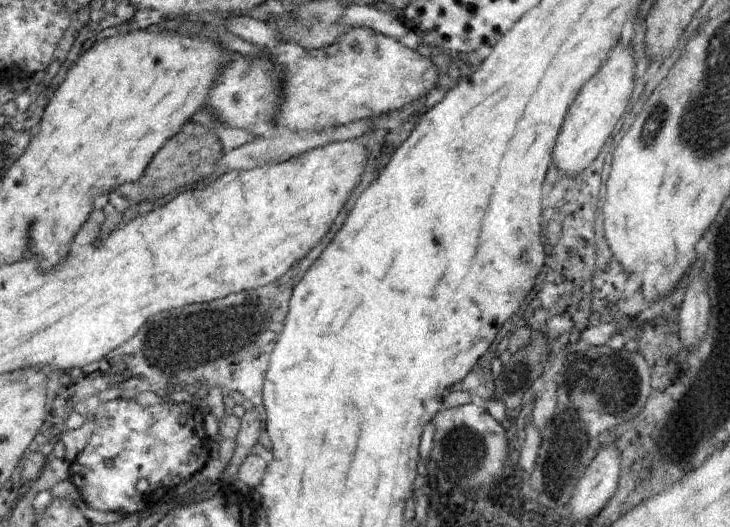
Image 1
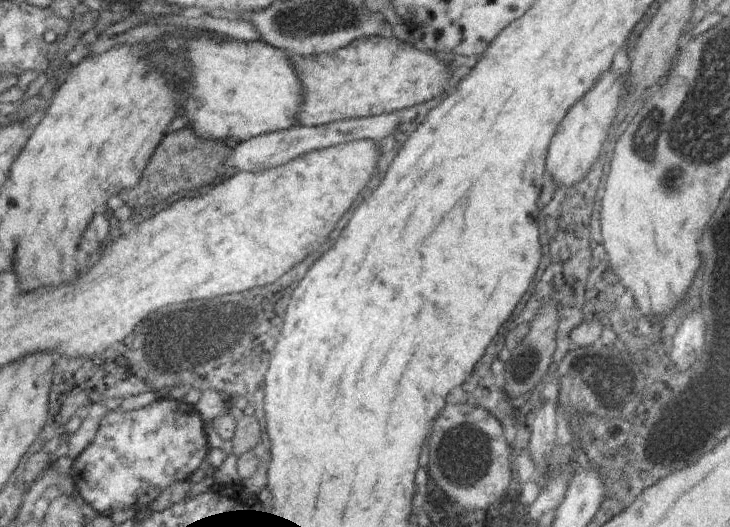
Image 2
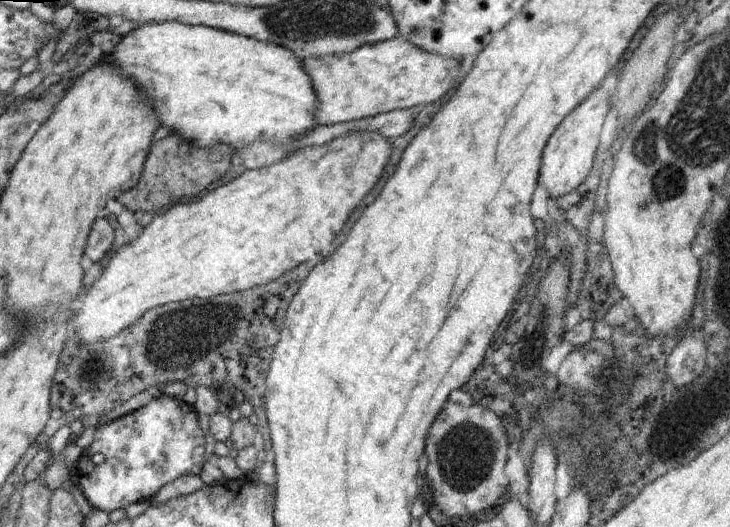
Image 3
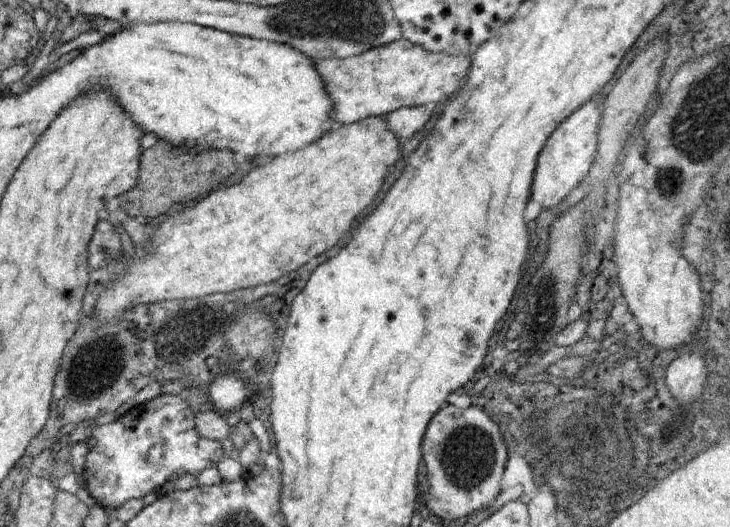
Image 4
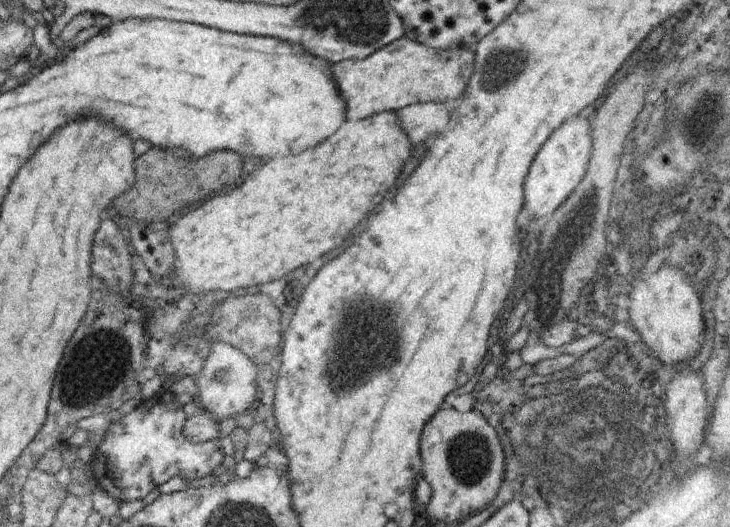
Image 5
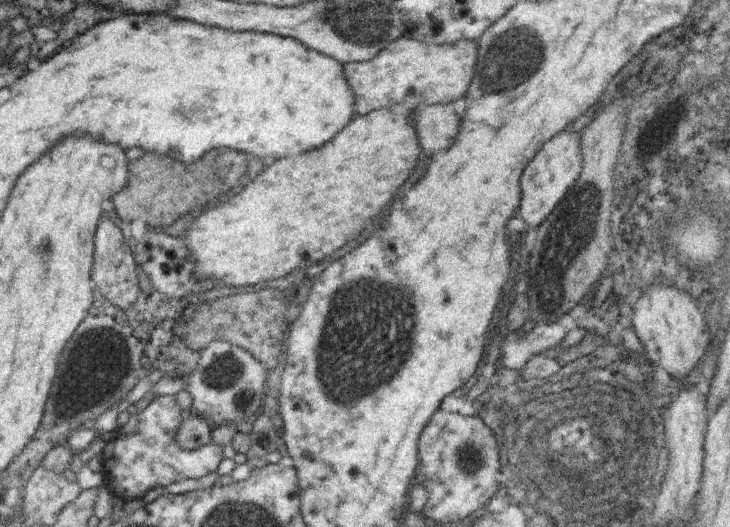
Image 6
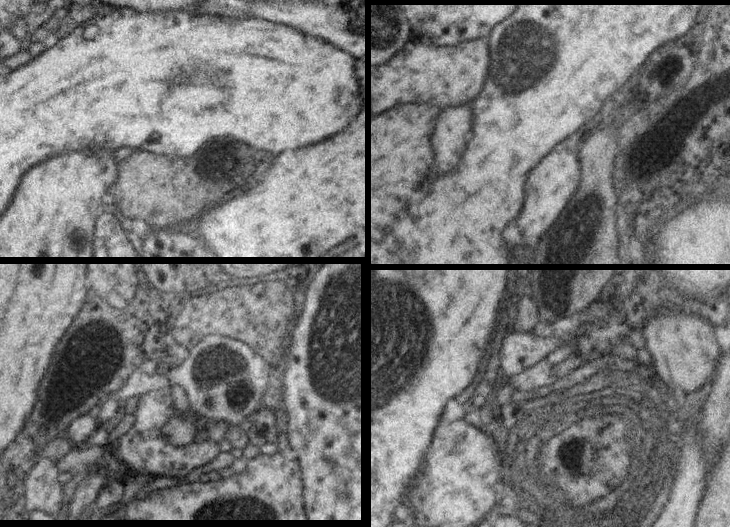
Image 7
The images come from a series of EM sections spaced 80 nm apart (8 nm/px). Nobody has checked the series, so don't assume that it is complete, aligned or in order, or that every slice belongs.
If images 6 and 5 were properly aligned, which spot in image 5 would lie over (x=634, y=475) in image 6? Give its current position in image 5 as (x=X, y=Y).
(x=634, y=475)

